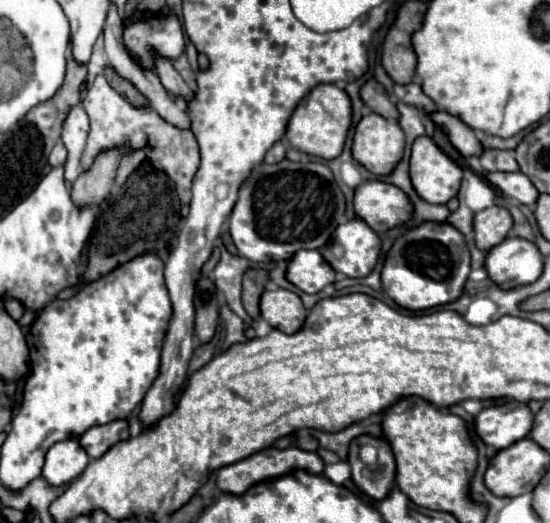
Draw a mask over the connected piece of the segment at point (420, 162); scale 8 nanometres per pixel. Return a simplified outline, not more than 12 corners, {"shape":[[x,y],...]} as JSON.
{"shape":[[428,135],[414,141],[410,181],[424,201],[456,197],[462,169]]}

